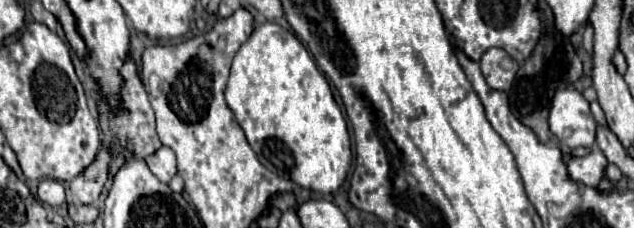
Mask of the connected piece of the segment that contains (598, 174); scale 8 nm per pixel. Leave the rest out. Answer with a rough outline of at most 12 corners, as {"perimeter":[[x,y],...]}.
{"perimeter":[[599,148],[567,164],[569,178],[597,186],[607,158]]}

